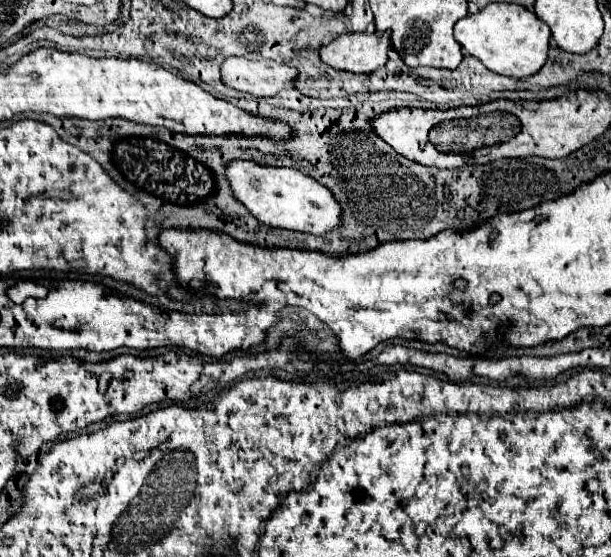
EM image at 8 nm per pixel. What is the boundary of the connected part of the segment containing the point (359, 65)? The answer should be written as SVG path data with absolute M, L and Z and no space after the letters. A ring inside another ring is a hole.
M343 33L337 39L333 39L329 45L321 47L321 61L333 69L339 71L351 71L351 73L373 73L379 67L387 63L387 49L391 47L389 33Z

